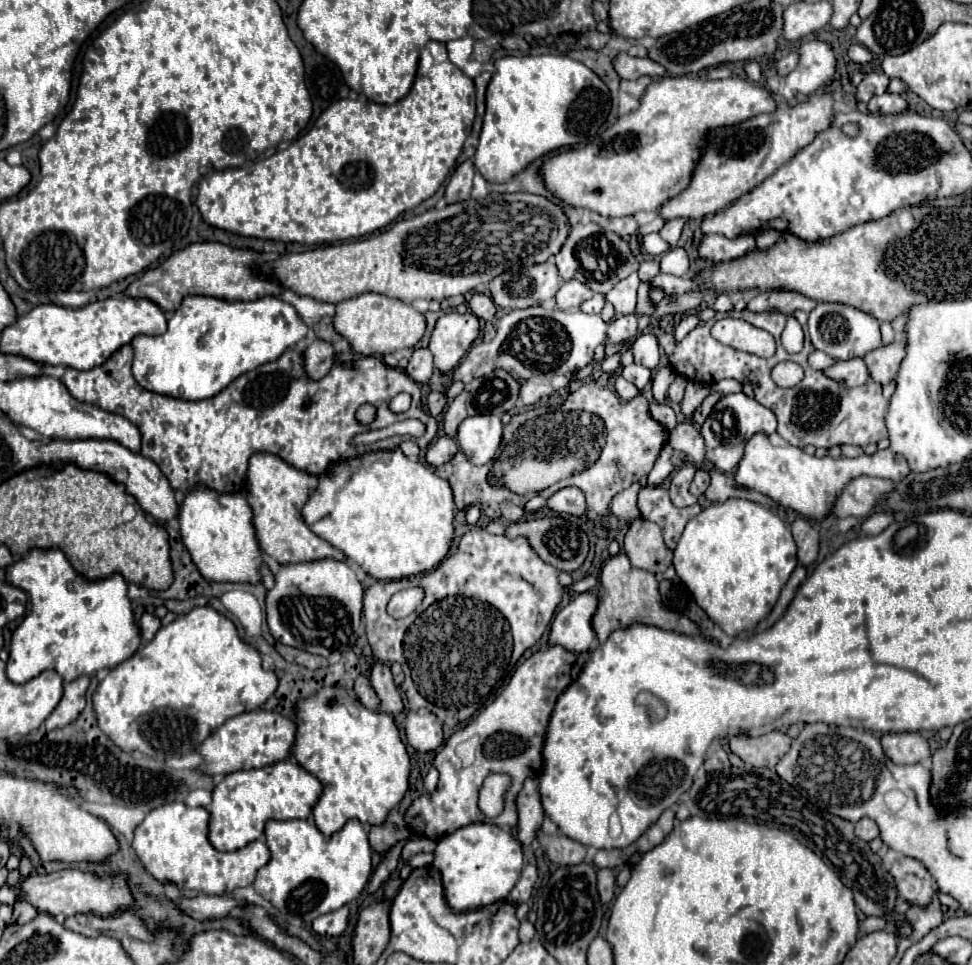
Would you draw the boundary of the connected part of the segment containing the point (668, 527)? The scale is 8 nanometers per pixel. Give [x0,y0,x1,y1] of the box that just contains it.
[638,487,690,549]

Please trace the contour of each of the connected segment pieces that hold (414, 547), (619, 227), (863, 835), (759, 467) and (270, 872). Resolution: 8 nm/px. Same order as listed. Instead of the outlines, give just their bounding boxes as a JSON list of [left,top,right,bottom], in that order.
[[304,451,454,581],[592,213,638,237],[854,817,878,841],[734,433,910,519],[254,819,372,927]]

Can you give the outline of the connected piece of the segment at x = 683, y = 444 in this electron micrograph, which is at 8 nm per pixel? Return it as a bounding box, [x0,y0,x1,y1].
[668,421,714,469]

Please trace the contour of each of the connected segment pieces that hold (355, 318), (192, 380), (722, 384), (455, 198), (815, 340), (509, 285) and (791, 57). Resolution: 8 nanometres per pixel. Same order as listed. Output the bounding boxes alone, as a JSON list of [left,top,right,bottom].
[[334,293,426,357],[132,295,308,401],[712,379,740,395],[446,161,474,203],[808,303,880,361],[488,261,562,309],[778,51,798,75]]

